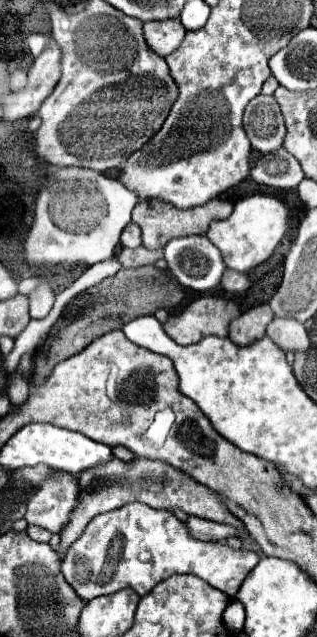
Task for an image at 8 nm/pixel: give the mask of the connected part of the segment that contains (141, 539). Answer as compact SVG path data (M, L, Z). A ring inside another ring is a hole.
M133 502L95 516L79 540L67 550L61 572L85 602L123 588L131 588L139 596L145 596L155 584L173 574L195 574L227 596L235 596L245 576L259 560L261 556L257 552L201 542L189 534L185 524L179 522L173 512L153 510L147 504Z

